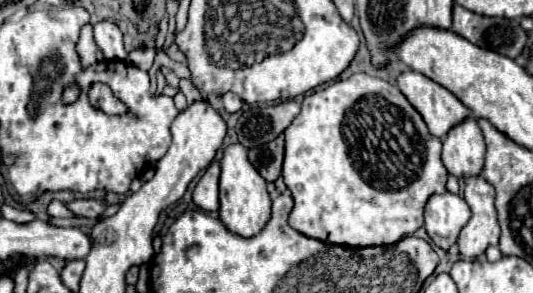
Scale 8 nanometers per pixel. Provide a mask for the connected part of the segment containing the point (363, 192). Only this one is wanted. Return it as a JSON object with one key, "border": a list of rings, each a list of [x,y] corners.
{"border":[[[355,73],[349,79],[339,79],[331,83],[325,89],[313,91],[311,95],[305,95],[301,113],[295,117],[295,121],[285,129],[285,163],[283,163],[283,179],[289,187],[295,207],[289,215],[289,225],[297,229],[299,233],[307,237],[321,239],[325,243],[335,245],[347,245],[347,247],[367,247],[367,245],[389,245],[405,235],[413,235],[423,225],[423,207],[427,203],[427,197],[433,193],[445,193],[447,183],[447,169],[441,161],[441,139],[433,137],[423,121],[423,117],[415,111],[415,107],[405,99],[405,95],[397,89],[397,85],[383,81],[379,77],[371,77],[367,73]]]}

